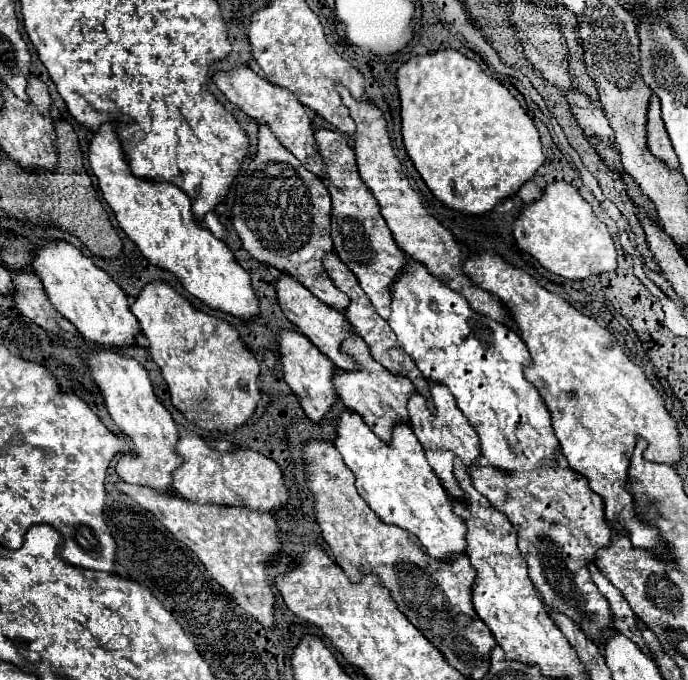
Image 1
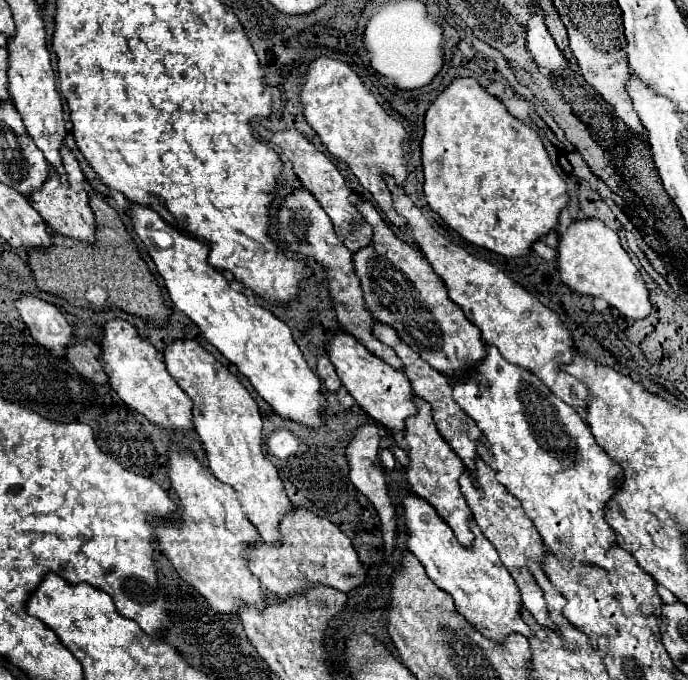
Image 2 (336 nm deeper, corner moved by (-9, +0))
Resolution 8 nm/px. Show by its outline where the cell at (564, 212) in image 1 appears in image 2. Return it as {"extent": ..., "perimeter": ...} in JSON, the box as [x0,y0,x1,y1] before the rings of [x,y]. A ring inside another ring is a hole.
{"extent":[557,220,651,318],"perimeter":[[[577,220],[569,226],[569,230],[561,236],[557,246],[559,258],[557,268],[561,272],[563,282],[579,292],[593,298],[607,300],[609,306],[619,310],[625,318],[645,318],[651,314],[649,290],[639,268],[631,262],[629,254],[623,250],[619,236],[609,230],[601,220]]]}

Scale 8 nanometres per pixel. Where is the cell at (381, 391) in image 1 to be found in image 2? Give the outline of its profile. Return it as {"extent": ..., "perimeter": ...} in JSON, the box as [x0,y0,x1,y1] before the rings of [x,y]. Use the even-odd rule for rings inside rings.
{"extent":[403,398,473,546],"perimeter":[[[415,398],[415,402],[419,408],[419,414],[413,418],[407,418],[407,434],[403,436],[403,440],[409,446],[409,458],[411,458],[411,464],[407,468],[407,482],[411,484],[411,490],[419,498],[427,500],[435,508],[435,512],[451,526],[457,540],[463,546],[471,546],[471,542],[473,542],[473,532],[469,530],[471,510],[461,494],[459,482],[457,482],[459,476],[465,472],[465,466],[457,458],[457,454],[453,454],[453,450],[449,450],[449,444],[443,442],[441,434],[437,432],[437,426],[431,416],[431,406],[417,398]]]}

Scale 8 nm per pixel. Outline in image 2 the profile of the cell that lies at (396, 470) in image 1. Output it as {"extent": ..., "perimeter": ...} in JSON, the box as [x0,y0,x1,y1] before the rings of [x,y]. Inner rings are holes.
{"extent":[401,492,533,644],"perimeter":[[[401,492],[401,502],[405,506],[405,520],[407,520],[407,528],[409,528],[409,550],[419,558],[419,562],[423,564],[423,568],[427,570],[429,578],[447,594],[453,596],[455,600],[455,608],[457,612],[475,628],[479,630],[485,638],[503,644],[503,640],[511,634],[523,634],[525,638],[533,636],[533,630],[521,620],[521,592],[513,580],[513,576],[507,572],[507,568],[503,566],[503,562],[499,560],[497,550],[493,550],[493,544],[489,540],[483,538],[479,526],[475,524],[475,520],[471,520],[471,532],[475,534],[473,546],[465,548],[457,542],[453,530],[437,516],[437,512],[433,512],[433,506],[427,506],[427,502],[423,498],[415,498],[415,494],[407,494]]]}

